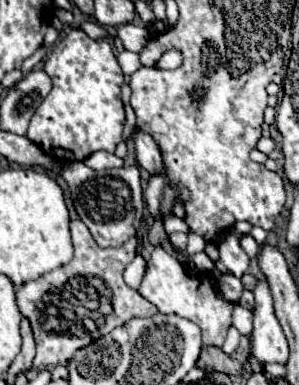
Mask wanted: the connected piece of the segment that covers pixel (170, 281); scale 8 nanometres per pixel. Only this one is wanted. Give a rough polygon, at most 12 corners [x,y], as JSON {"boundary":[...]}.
{"boundary":[[157,246],[139,294],[221,348],[233,300]]}

